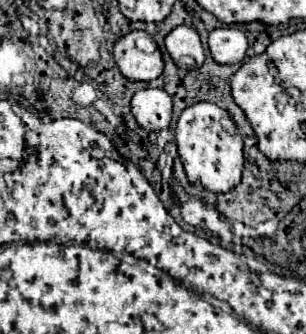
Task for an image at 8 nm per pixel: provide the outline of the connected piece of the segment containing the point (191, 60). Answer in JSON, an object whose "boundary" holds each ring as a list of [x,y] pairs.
{"boundary":[[[178,26],[166,36],[166,50],[180,68],[200,68],[206,60],[200,36],[192,26]]]}

